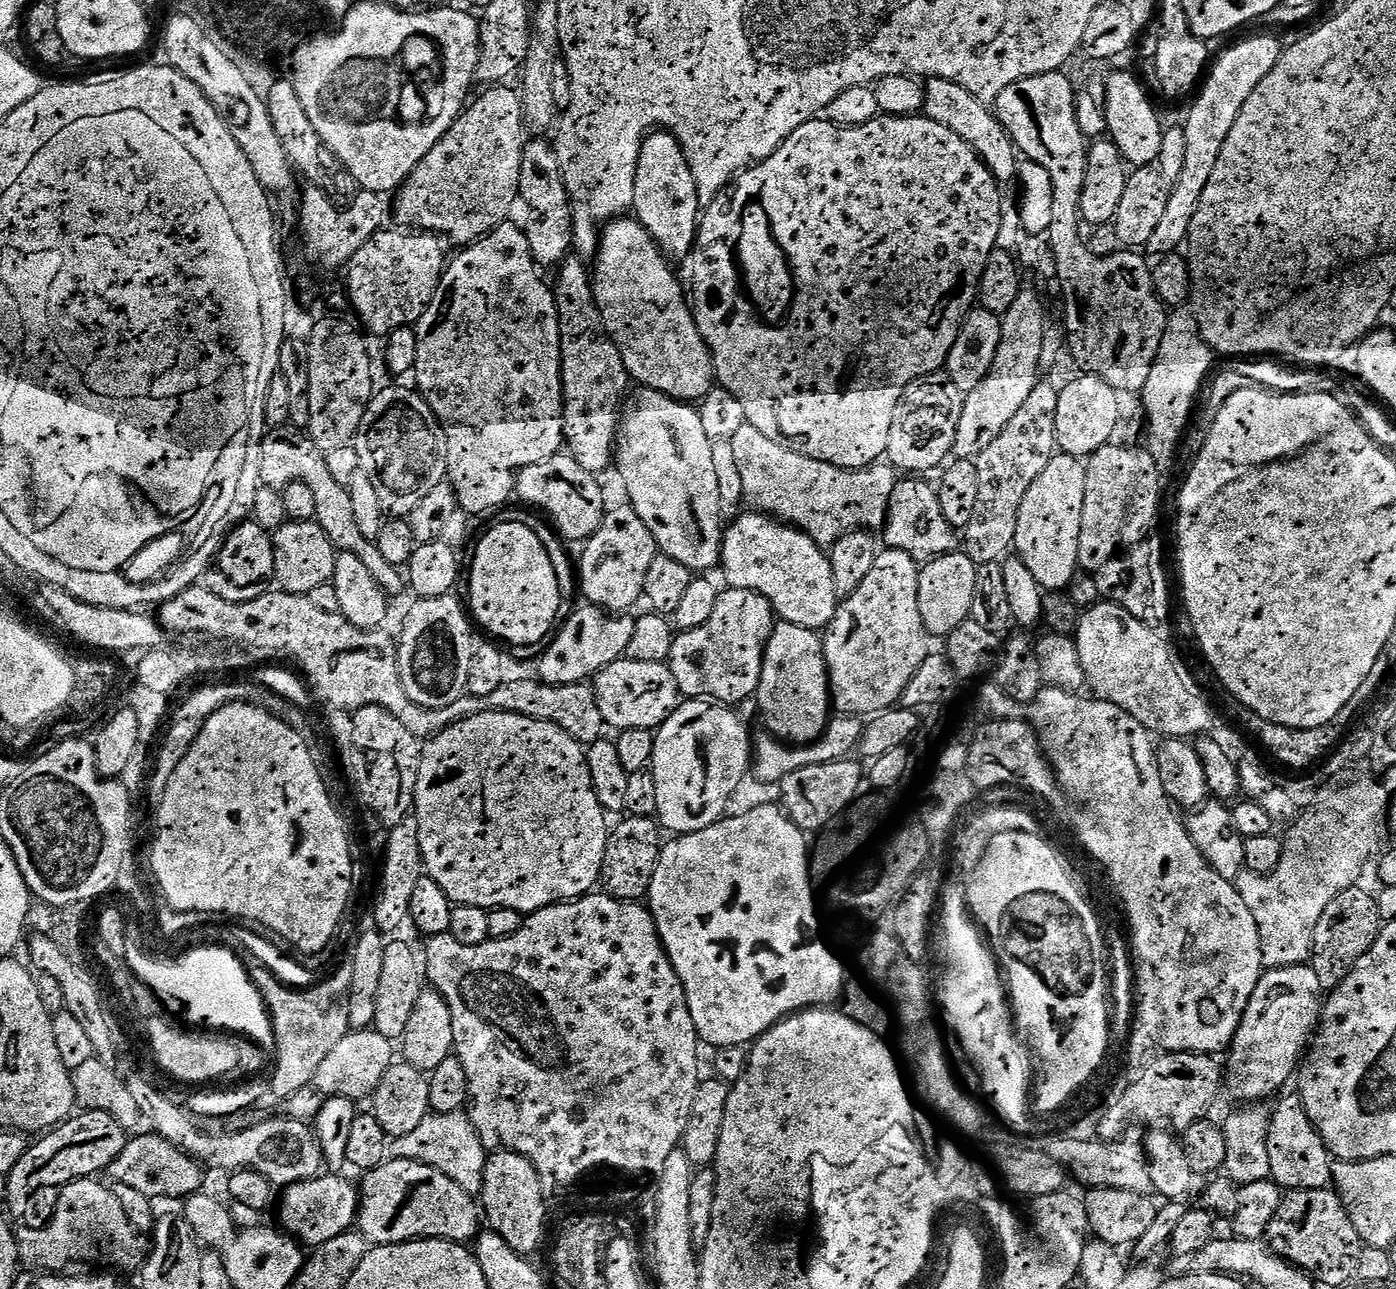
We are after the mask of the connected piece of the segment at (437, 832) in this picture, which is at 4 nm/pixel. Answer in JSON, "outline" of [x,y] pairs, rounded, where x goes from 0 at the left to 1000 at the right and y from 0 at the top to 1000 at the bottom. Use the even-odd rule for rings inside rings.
{"outline":[[[347,552],[335,555],[321,564],[315,566],[303,578],[301,596],[298,599],[298,619],[297,636],[301,645],[301,664],[304,666],[303,676],[309,680],[313,687],[321,695],[324,702],[336,701],[340,704],[352,706],[365,704],[380,709],[386,704],[393,704],[405,698],[415,698],[422,694],[426,686],[429,687],[433,676],[433,660],[437,648],[436,640],[433,640],[433,630],[430,628],[431,618],[424,611],[424,602],[421,600],[419,581],[408,568],[403,568],[399,562],[372,555],[367,552]]]}

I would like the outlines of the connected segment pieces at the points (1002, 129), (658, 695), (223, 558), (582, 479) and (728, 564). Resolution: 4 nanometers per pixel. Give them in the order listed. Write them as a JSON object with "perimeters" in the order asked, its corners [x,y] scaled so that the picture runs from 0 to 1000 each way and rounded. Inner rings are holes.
{"perimeters":[[[[668,59],[662,65],[662,86],[669,95],[681,98],[689,108],[693,109],[716,140],[728,140],[729,137],[729,116],[717,91],[707,84],[706,78],[692,70],[686,64]]],[[[445,510],[434,516],[426,524],[427,541],[436,566],[472,566],[484,549],[489,545],[489,538],[481,517],[476,514],[457,514]]],[[[178,402],[176,407],[170,406],[165,410],[163,419],[158,423],[158,431],[153,436],[150,455],[153,461],[162,464],[162,467],[173,469],[188,462],[198,450],[198,424],[193,410],[188,410],[183,403]]],[[[399,352],[388,359],[373,364],[370,367],[369,382],[371,388],[372,386],[378,391],[387,393],[397,400],[397,405],[400,413],[410,420],[415,420],[414,421],[416,421],[420,420],[430,410],[434,400],[432,376],[425,367],[417,362],[408,352]]],[[[533,396],[518,410],[515,440],[519,441],[521,456],[537,456],[546,461],[561,483],[590,489],[600,471],[594,432],[572,410],[544,396]]]]}

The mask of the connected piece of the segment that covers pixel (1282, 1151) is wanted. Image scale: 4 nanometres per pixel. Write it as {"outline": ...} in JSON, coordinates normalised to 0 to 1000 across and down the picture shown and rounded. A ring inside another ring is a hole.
{"outline":[[[926,849],[910,860],[910,872],[908,877],[907,895],[910,915],[920,923],[935,922],[951,922],[954,915],[955,898],[951,888],[946,881],[931,849]]]}

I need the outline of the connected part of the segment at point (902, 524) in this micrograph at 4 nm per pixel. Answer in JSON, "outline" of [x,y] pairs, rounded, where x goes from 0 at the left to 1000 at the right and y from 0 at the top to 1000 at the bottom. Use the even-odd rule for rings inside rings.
{"outline":[[[660,371],[644,372],[638,384],[634,408],[634,423],[652,430],[658,436],[664,436],[686,426],[684,409],[680,406],[674,394],[673,381]]]}

